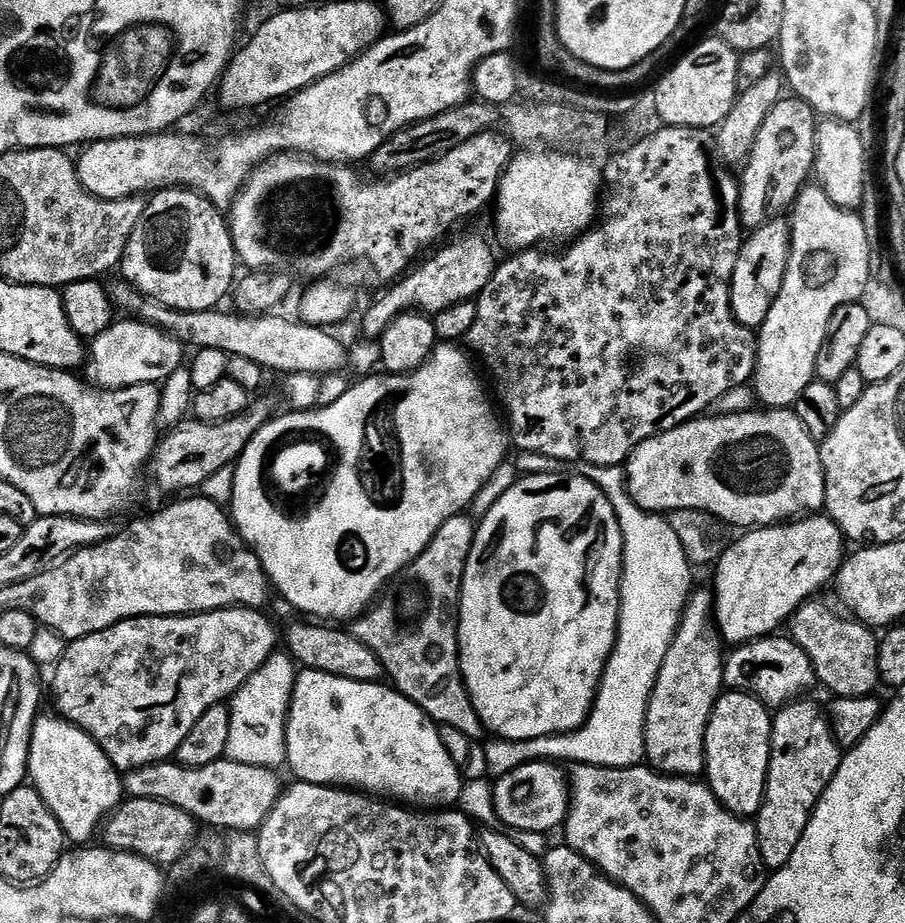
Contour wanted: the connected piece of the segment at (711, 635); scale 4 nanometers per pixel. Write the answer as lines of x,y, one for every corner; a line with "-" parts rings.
693,591
684,606
680,627
672,638
672,645
668,647
648,699
644,719
644,755
655,771
666,776
696,778
705,771
704,731
712,707
725,687
725,657
720,654
722,637
713,624
713,593

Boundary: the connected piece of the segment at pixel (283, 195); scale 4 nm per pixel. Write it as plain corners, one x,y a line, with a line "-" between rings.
499,135
475,136
427,164
372,180
363,180
352,169
355,167
347,163
321,162
300,154
269,156
247,173
243,181
244,189
232,208
232,220
230,216
232,246
239,263
243,267
245,264
248,270
284,273
297,281
319,282
331,277
331,272
345,268
356,280
391,285
413,267
412,259
423,248
430,247
443,234
444,228
454,227
459,220
482,211
495,201
500,177
510,159
508,148
509,141

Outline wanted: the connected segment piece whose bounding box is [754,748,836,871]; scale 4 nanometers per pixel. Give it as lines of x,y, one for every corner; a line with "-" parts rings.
771,748
768,755
767,782
765,784
764,801
756,815
755,830
757,833
757,847
759,859
771,871
788,864
792,857
795,844
801,840
804,825
808,823
813,807
820,800
826,786
831,782
835,770
826,768
824,776
802,776
792,770
790,750
776,750

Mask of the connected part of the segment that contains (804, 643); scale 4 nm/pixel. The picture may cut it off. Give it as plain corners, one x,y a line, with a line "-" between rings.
805,602
790,617
790,639
810,658
816,679
830,691
842,696
871,696
880,684
880,672
876,668
878,636
873,629
855,619
843,620
824,604

